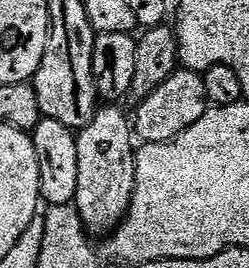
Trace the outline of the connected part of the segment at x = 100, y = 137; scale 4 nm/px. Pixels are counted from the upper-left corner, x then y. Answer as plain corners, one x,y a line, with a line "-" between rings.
105,104
97,111
91,124
84,126
77,134
77,147
79,148
79,188
75,207
81,216
82,224
90,235
103,234
109,236
125,220
129,206
133,203
133,193
136,188
136,162
137,150
130,115
121,111
117,104

